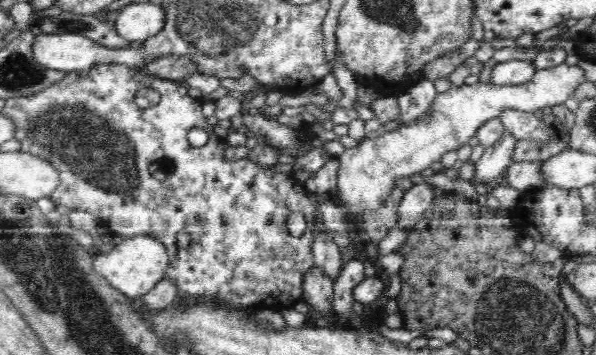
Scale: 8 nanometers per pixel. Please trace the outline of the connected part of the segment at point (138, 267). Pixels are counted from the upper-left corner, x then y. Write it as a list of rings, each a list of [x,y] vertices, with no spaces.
[[[136,233],[123,237],[109,252],[96,252],[92,266],[119,291],[124,292],[129,298],[136,298],[146,294],[160,277],[168,273],[169,260],[170,255],[162,239],[155,234]]]

